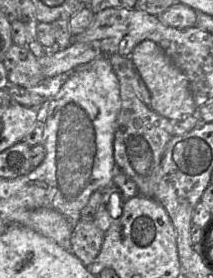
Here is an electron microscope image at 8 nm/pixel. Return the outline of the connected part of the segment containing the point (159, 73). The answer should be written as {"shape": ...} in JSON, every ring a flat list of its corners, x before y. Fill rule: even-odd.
{"shape":[[144,40,133,49,130,60,151,94,150,108,169,120,182,120,197,114,197,105,186,75,171,61,164,50,151,40]]}

